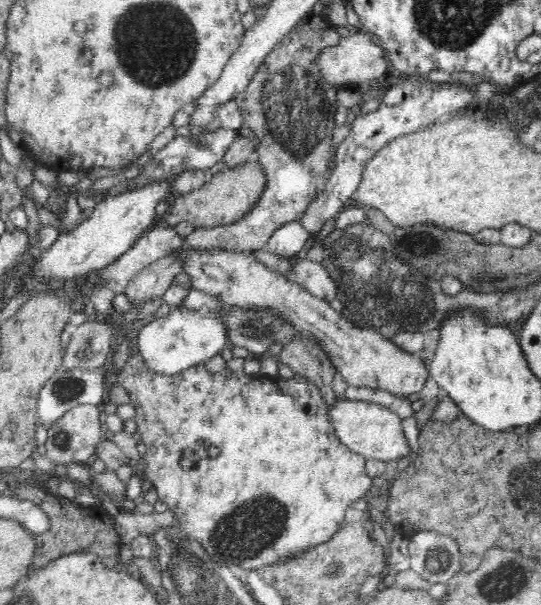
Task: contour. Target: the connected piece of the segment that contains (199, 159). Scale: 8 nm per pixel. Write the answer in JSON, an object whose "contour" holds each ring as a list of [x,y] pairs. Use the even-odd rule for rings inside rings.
{"contour":[[[219,124],[208,128],[199,135],[189,135],[186,137],[179,135],[162,147],[156,153],[155,157],[144,167],[142,173],[134,180],[129,181],[127,185],[145,185],[151,181],[167,179],[187,168],[195,168],[196,170],[206,170],[209,172],[210,167],[223,158],[225,151],[231,147],[231,143],[237,139],[238,135],[238,130],[223,128],[223,126]]]}

